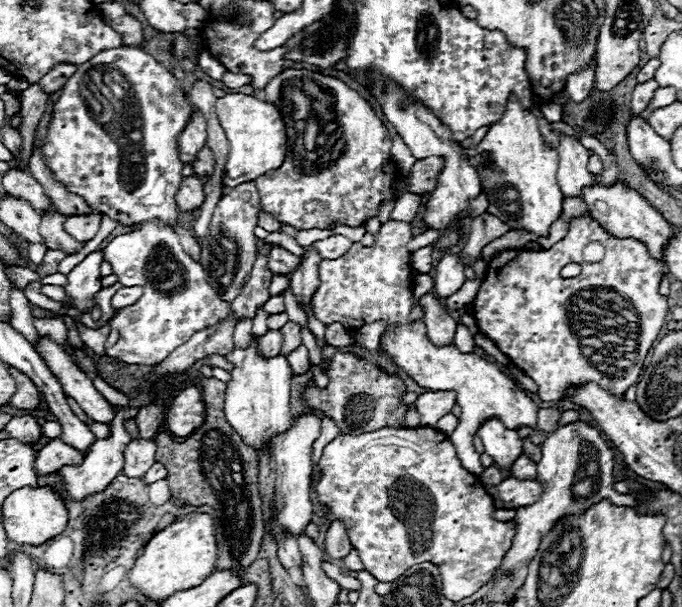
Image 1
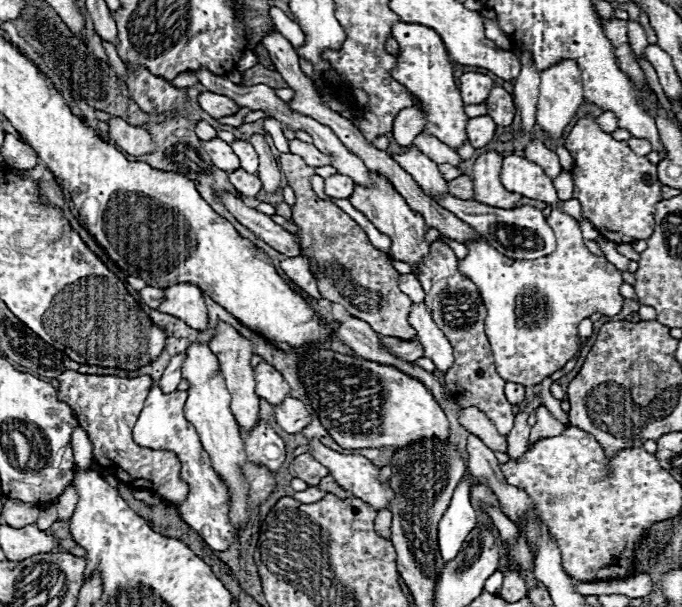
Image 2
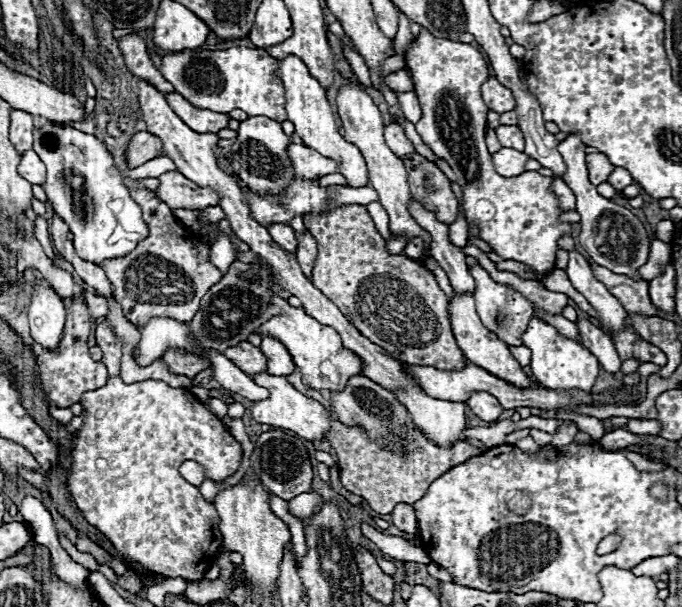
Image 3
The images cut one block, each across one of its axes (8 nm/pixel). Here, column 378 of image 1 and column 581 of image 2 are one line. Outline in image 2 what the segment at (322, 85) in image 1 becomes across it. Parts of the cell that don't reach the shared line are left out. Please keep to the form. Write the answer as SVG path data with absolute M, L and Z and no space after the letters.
M586 116L576 122L576 126L566 136L566 148L574 158L574 198L582 204L582 214L594 224L594 228L612 242L632 244L638 240L646 240L654 232L654 212L658 200L662 200L662 182L656 176L656 166L646 158L634 154L626 142L614 140L610 134L602 132L594 118Z

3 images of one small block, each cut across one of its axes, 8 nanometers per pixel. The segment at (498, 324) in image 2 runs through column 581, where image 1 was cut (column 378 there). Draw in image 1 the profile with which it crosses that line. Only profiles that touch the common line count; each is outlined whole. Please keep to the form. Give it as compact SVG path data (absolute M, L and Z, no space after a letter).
M388 220L380 224L378 234L374 236L374 246L352 244L352 248L336 258L320 262L320 286L312 296L312 306L320 322L334 324L340 322L348 330L360 330L366 324L378 320L390 324L380 336L380 350L390 356L390 360L406 372L420 388L426 390L454 390L456 402L462 408L460 424L450 434L460 464L472 472L482 474L480 454L472 446L472 438L478 432L478 426L492 416L502 418L504 426L536 426L538 406L520 390L500 368L482 356L470 352L460 352L454 344L434 346L426 336L426 326L420 320L408 322L408 314L414 306L412 296L412 264L406 244L410 242L410 224Z

